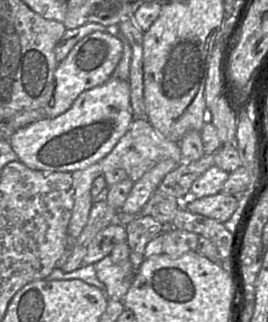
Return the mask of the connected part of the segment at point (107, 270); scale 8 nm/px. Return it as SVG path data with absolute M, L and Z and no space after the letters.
M106 256L94 265L97 278L106 286L107 298L123 302L135 277L131 261L116 265L110 256Z

